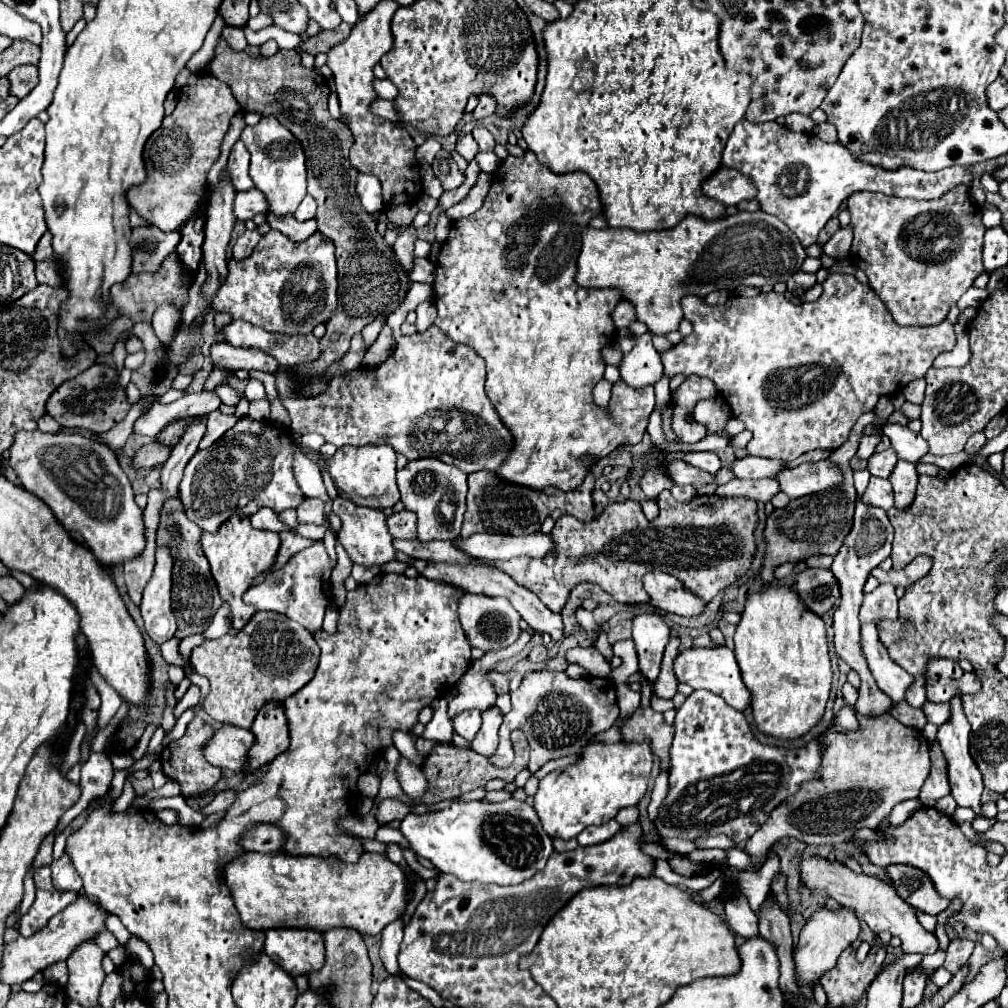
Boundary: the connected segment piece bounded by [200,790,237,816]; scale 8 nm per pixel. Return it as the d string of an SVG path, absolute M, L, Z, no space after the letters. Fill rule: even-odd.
M232 790L218 792L211 803L200 810L204 816L227 810L235 801L237 793Z

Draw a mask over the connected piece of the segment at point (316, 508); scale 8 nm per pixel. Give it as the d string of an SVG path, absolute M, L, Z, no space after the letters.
M306 498L296 510L298 510L298 522L322 524L324 520L324 502L316 498Z

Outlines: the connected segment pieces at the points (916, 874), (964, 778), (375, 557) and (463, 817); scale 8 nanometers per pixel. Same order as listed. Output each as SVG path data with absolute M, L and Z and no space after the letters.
M906 864L886 866L886 874L892 878L898 896L910 906L920 908L932 916L936 916L948 906L946 898L942 898L934 890L930 878L926 878L926 874L922 874L922 870L918 870L916 866L906 866Z
M954 694L950 700L950 722L944 722L938 728L936 740L942 748L942 754L948 762L948 780L952 786L952 796L958 802L958 806L970 806L978 816L980 816L980 794L982 794L982 776L980 770L976 768L976 762L972 760L968 752L968 734L970 734L970 724L966 722L964 710L962 710L962 694Z
M340 496L334 500L332 510L334 510L334 514L338 514L342 518L342 534L338 534L338 542L344 546L344 550L348 552L348 556L354 564L362 564L362 566L370 568L370 566L384 566L384 564L396 560L392 536L386 528L386 516L382 514L382 510L358 506Z
M472 800L472 802L452 802L444 810L414 814L408 812L406 818L400 822L400 832L408 840L410 848L430 860L440 872L454 874L462 882L492 882L492 884L520 884L528 878L532 878L536 872L540 872L546 866L546 860L554 852L552 838L542 830L540 818L532 806L520 800L504 800L504 802L484 802L484 800Z

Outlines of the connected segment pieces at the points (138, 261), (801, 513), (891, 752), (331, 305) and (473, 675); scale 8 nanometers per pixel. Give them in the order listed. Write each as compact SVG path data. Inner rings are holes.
M154 226L132 228L130 246L134 246L134 266L132 274L156 272L162 260L176 250L180 242L178 232L162 232Z
M873 411L864 413L856 422L850 432L848 442L844 442L838 450L830 454L830 460L836 462L836 466L842 470L842 482L838 486L832 486L830 490L812 494L812 496L802 496L796 500L790 500L788 506L784 508L774 508L766 516L766 528L764 528L764 540L766 540L766 552L762 558L762 582L770 584L774 580L774 568L784 564L784 562L796 562L796 560L806 560L816 554L832 554L836 556L842 538L850 532L852 528L852 514L854 514L854 502L856 502L856 488L852 482L852 468L850 468L850 458L858 450L858 440L862 438L863 431L868 425L881 427L885 425L887 419L878 419Z
M858 714L858 720L860 720L858 732L846 736L834 732L826 734L824 738L826 750L822 754L820 776L816 778L816 782L804 784L798 794L790 796L778 808L774 808L774 812L762 824L762 828L758 828L758 832L746 842L744 850L752 860L752 872L758 872L758 868L762 868L762 864L766 862L768 848L782 836L800 836L800 842L804 844L830 844L830 846L842 844L848 842L860 828L876 828L884 818L888 818L890 810L898 802L918 798L918 792L930 772L928 742L924 740L922 732L902 726L890 714L884 714L880 718L866 718Z
M270 230L262 236L258 246L248 258L228 260L228 274L212 296L214 312L228 312L234 320L246 320L266 332L280 334L308 334L316 324L326 322L334 316L336 310L336 260L334 260L334 244L324 238L324 234L314 232L304 242L292 242L278 230Z
M522 631L515 644L500 650L490 650L482 658L474 660L468 666L466 678L460 678L458 684L456 684L458 694L448 702L448 716L454 718L456 714L460 714L466 708L486 710L486 708L494 706L496 704L496 692L494 692L494 684L490 682L488 674L504 658L510 658L521 652L530 639L530 634Z

